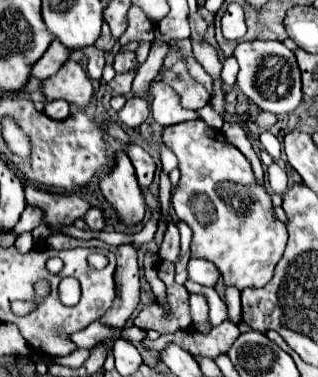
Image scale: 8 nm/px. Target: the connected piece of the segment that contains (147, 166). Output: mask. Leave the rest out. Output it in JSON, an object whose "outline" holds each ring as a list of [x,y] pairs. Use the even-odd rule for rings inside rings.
{"outline":[[[129,144],[127,148],[127,156],[131,158],[133,166],[135,166],[135,172],[137,172],[137,182],[141,186],[141,190],[147,190],[151,180],[153,180],[153,174],[155,174],[155,162],[153,158],[137,144]]]}

